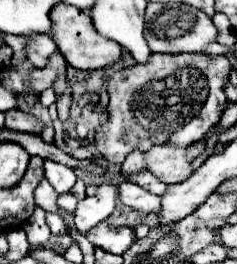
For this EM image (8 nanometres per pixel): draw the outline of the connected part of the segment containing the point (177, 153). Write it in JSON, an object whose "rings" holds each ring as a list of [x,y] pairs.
{"rings":[[[157,145],[145,153],[147,171],[151,171],[159,181],[171,185],[181,183],[189,177],[189,161],[185,157],[183,147],[173,145]]]}

